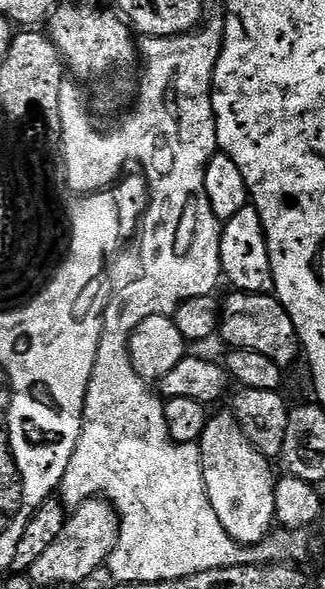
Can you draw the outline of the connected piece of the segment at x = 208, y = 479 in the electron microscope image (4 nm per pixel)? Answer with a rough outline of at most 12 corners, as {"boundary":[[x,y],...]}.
{"boundary":[[233,410],[206,420],[205,489],[243,546],[271,534],[273,464]]}

